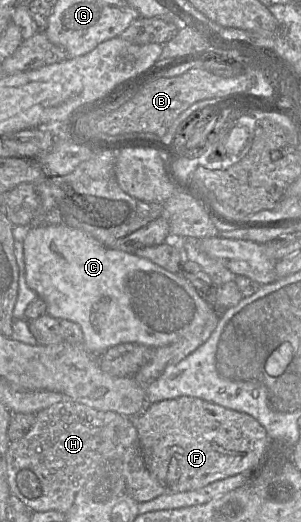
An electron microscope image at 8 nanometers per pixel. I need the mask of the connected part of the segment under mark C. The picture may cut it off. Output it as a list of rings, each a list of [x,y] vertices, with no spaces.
[[[62,225],[28,227],[24,230],[22,245],[27,286],[37,294],[38,298],[46,303],[47,315],[58,320],[69,320],[77,323],[81,327],[83,332],[82,344],[93,355],[100,355],[107,349],[123,343],[137,343],[151,348],[157,348],[176,342],[185,335],[189,335],[196,328],[202,327],[213,314],[217,313],[215,305],[203,300],[198,295],[197,290],[182,274],[169,272],[150,260],[136,256],[135,254],[107,247],[83,230]]]

